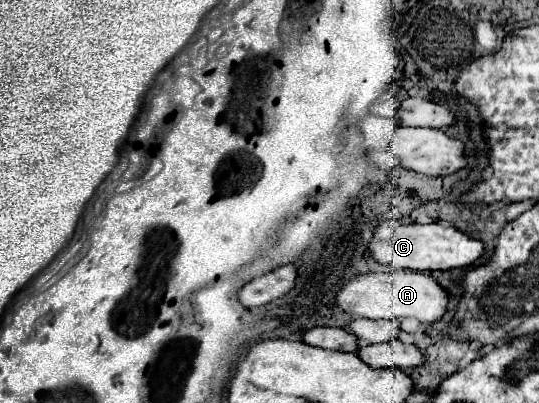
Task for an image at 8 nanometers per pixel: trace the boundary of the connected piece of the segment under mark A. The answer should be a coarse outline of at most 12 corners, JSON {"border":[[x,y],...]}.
{"border":[[367,273],[337,305],[351,317],[441,321],[449,293],[427,273]]}

